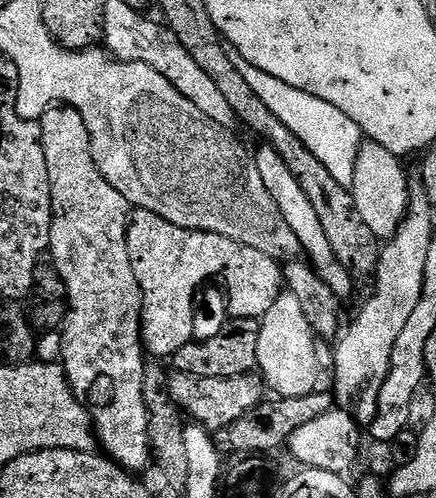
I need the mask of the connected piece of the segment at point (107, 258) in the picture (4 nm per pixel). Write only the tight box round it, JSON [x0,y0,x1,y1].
[39,107,149,471]

